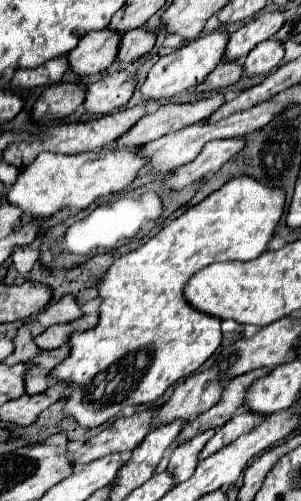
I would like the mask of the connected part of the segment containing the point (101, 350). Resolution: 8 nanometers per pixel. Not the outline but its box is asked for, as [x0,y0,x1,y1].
[51,176,285,428]

